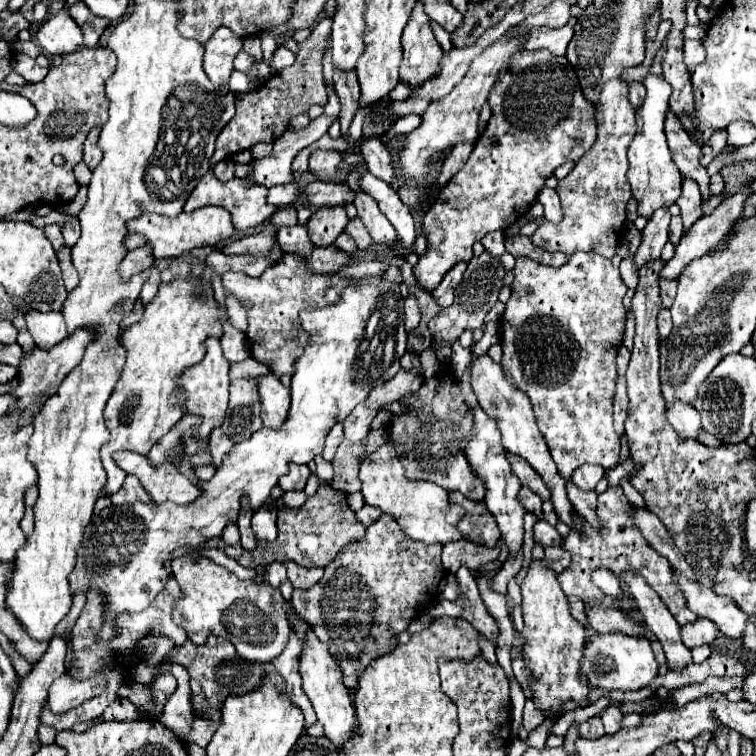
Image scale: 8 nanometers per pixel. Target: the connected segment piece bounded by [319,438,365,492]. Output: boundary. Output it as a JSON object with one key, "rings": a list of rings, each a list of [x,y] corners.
{"rings":[[[343,438],[333,458],[335,478],[329,482],[319,482],[319,484],[339,488],[343,492],[357,492],[361,488],[357,474],[359,474],[359,456],[363,454],[363,450],[365,450],[365,440],[349,442],[347,438]]]}

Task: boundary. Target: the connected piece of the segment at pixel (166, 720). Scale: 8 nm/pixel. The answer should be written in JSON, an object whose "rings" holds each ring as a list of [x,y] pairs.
{"rings":[[[163,664],[163,670],[171,670],[171,674],[175,674],[177,678],[177,690],[175,694],[165,702],[163,712],[159,716],[159,722],[163,726],[167,726],[181,742],[187,742],[187,736],[191,732],[191,724],[193,724],[193,708],[191,708],[191,688],[189,688],[189,674],[183,666],[179,664]]]}

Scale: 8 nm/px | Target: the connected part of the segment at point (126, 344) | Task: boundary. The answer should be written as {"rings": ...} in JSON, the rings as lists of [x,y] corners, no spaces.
{"rings":[[[189,276],[189,278],[175,278],[171,284],[161,284],[157,296],[145,306],[143,318],[125,328],[121,332],[119,344],[121,348],[125,348],[127,352],[127,360],[123,364],[119,382],[115,384],[115,390],[105,406],[105,422],[111,430],[111,440],[103,444],[101,448],[101,462],[103,468],[107,472],[107,484],[101,490],[101,496],[111,496],[113,492],[117,492],[125,480],[125,472],[115,464],[113,454],[121,452],[121,450],[129,450],[129,452],[137,452],[137,454],[147,454],[151,450],[151,446],[165,436],[183,416],[183,388],[177,384],[177,380],[181,378],[181,374],[185,372],[185,368],[199,364],[199,360],[203,360],[205,356],[205,340],[207,336],[217,334],[217,338],[221,338],[221,322],[219,322],[219,310],[217,310],[217,302],[213,298],[213,292],[205,286],[199,284],[197,278]]]}

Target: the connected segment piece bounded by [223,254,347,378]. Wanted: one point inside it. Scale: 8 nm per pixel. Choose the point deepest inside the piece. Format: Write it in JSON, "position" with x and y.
{"position":[276,336]}

